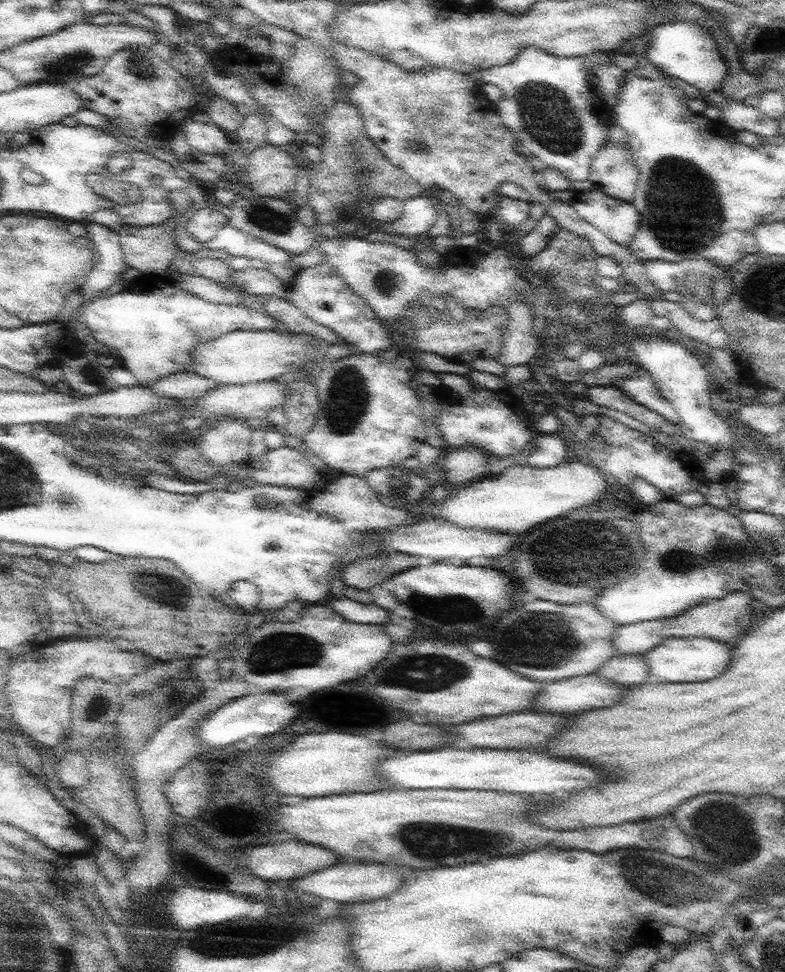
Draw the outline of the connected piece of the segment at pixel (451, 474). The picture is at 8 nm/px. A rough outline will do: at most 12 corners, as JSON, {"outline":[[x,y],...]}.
{"outline":[[447,450],[438,466],[456,487],[481,480],[492,454]]}

